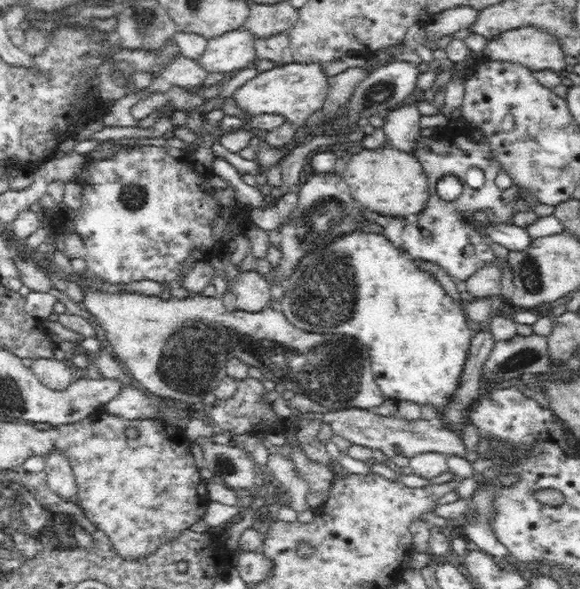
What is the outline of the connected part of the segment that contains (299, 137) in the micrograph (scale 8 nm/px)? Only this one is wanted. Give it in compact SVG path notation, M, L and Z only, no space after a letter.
M284 64L282 67L274 67L259 73L258 76L248 80L233 92L232 103L236 109L240 109L244 115L250 115L252 118L268 113L268 115L282 115L292 120L297 126L292 138L292 145L295 147L314 137L315 132L308 127L309 119L326 105L329 95L328 80L329 77L324 74L320 64Z

